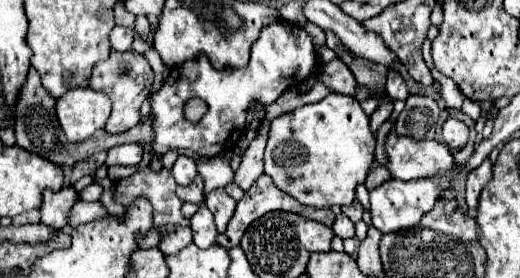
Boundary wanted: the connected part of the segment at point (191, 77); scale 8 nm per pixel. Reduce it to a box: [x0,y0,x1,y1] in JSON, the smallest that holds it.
[152,22,316,156]

